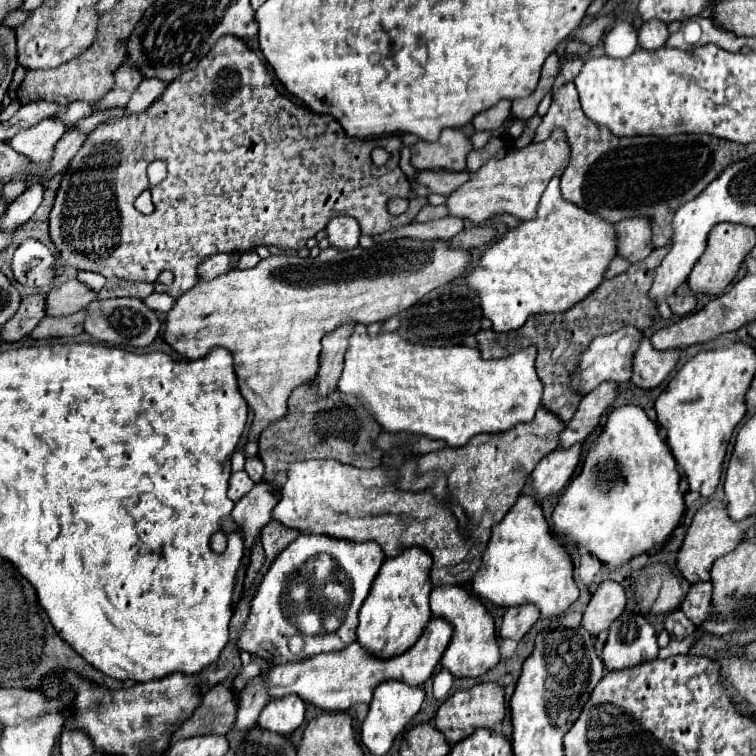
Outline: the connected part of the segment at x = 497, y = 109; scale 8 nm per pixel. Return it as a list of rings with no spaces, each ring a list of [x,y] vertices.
[[[499,101],[491,109],[479,113],[471,123],[475,131],[493,131],[499,129],[505,123],[505,119],[509,119],[509,115],[511,115],[511,101]]]

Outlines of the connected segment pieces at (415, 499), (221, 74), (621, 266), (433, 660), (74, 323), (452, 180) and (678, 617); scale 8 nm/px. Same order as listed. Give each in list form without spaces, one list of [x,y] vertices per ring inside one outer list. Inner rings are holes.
[[[541,407],[535,413],[535,421],[531,425],[515,425],[507,433],[483,433],[479,437],[473,437],[463,447],[445,447],[441,451],[421,455],[419,457],[419,469],[441,469],[445,477],[449,479],[449,491],[453,501],[457,501],[467,517],[469,525],[467,529],[459,529],[457,519],[451,513],[451,507],[447,503],[435,501],[435,497],[429,491],[411,493],[411,491],[399,491],[395,489],[395,473],[387,471],[383,467],[375,469],[357,469],[351,465],[343,465],[333,459],[319,459],[319,461],[303,461],[295,463],[289,469],[289,479],[281,489],[281,499],[273,509],[273,519],[283,523],[285,527],[297,529],[301,533],[321,533],[335,539],[347,539],[347,541],[377,541],[387,557],[395,557],[403,551],[401,541],[417,541],[417,547],[425,549],[433,557],[433,569],[431,569],[431,581],[433,585],[463,585],[471,581],[471,577],[481,567],[481,553],[487,547],[487,541],[491,537],[491,527],[499,523],[505,513],[515,505],[527,477],[535,469],[535,465],[555,451],[559,447],[559,433],[563,431],[563,421],[555,417],[553,413],[547,413],[545,407]]]
[[[225,35],[213,45],[207,57],[199,61],[197,69],[171,81],[151,109],[121,119],[115,117],[89,135],[87,143],[71,159],[69,171],[63,175],[49,217],[49,233],[65,265],[79,271],[95,271],[103,277],[147,281],[155,285],[157,293],[167,293],[177,299],[197,283],[197,265],[203,259],[217,253],[245,253],[259,245],[275,245],[285,251],[301,249],[311,237],[323,231],[333,217],[339,217],[339,213],[357,219],[361,235],[381,235],[413,223],[415,215],[427,205],[427,197],[409,197],[411,185],[399,167],[401,147],[399,135],[379,137],[375,141],[347,137],[331,115],[317,115],[281,97],[273,87],[267,67],[247,43],[239,37]],[[143,141],[145,151],[139,157],[135,149]],[[375,145],[387,149],[391,155],[381,167],[375,167],[371,161]],[[155,159],[167,163],[167,177],[153,187],[147,181],[147,165]],[[143,191],[151,191],[155,205],[151,215],[139,213],[133,205]],[[391,197],[409,199],[409,209],[399,217],[389,215],[387,201]],[[163,271],[175,275],[171,285],[157,281]]]
[[[615,257],[611,263],[609,263],[609,269],[607,269],[607,275],[605,277],[615,277],[615,275],[621,275],[623,271],[627,271],[629,269],[629,261],[627,259],[623,259],[623,257]]]
[[[433,617],[425,629],[425,633],[419,637],[419,641],[405,651],[399,657],[381,659],[363,649],[357,643],[351,643],[343,651],[335,653],[321,653],[311,659],[295,661],[277,665],[269,671],[267,677],[267,691],[273,699],[285,697],[285,695],[299,695],[305,703],[313,703],[327,711],[347,711],[355,703],[369,703],[373,697],[375,687],[385,679],[397,679],[407,685],[423,685],[435,671],[437,663],[441,661],[449,641],[451,641],[451,625],[447,621],[441,621],[439,617]]]
[[[85,311],[73,313],[69,317],[45,317],[31,333],[33,339],[49,339],[49,337],[75,337],[83,333]]]
[[[439,169],[439,171],[419,171],[417,181],[419,181],[421,185],[429,187],[433,193],[449,195],[449,193],[453,193],[459,185],[463,185],[465,181],[469,181],[469,173],[467,173],[467,171],[455,173],[455,171],[445,171],[445,169]]]
[[[675,609],[673,613],[667,615],[665,619],[665,629],[667,633],[671,635],[671,639],[685,639],[689,635],[693,635],[695,631],[695,625],[685,617],[685,613],[681,609]]]

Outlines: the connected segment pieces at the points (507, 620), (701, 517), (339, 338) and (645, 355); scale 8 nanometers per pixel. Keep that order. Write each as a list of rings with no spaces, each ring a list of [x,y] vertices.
[[[521,605],[519,609],[507,609],[501,631],[499,631],[501,639],[521,641],[537,619],[539,619],[539,611],[535,611],[533,605]]]
[[[707,501],[693,517],[691,527],[687,529],[687,535],[683,539],[683,545],[677,553],[677,569],[681,573],[683,579],[687,579],[689,583],[699,583],[699,581],[707,581],[709,573],[711,573],[711,565],[715,559],[731,553],[743,539],[745,531],[753,525],[753,517],[747,517],[743,521],[731,521],[727,515],[727,507],[721,501]]]
[[[341,325],[337,327],[333,333],[325,335],[323,339],[323,357],[321,357],[321,365],[319,365],[319,377],[317,377],[317,387],[321,395],[327,395],[331,389],[335,389],[341,371],[343,371],[343,355],[349,343],[349,335],[351,335],[353,327],[349,325]]]
[[[645,337],[633,359],[633,377],[631,381],[641,389],[657,387],[677,365],[679,349],[657,351],[649,337]]]

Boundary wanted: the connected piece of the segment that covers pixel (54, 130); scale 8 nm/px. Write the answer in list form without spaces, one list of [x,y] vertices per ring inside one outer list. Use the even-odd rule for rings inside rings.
[[[45,119],[35,127],[25,129],[17,133],[13,139],[9,139],[9,145],[35,165],[35,177],[39,177],[43,185],[45,185],[43,177],[47,175],[47,165],[51,163],[53,149],[59,137],[63,137],[63,133],[65,133],[63,123],[55,119]]]

